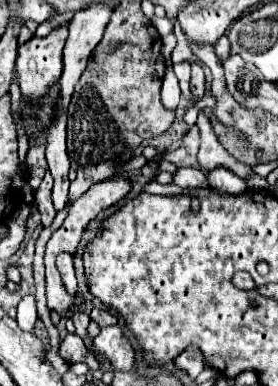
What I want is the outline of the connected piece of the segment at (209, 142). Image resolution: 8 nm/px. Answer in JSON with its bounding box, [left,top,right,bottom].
[197,112,253,178]

